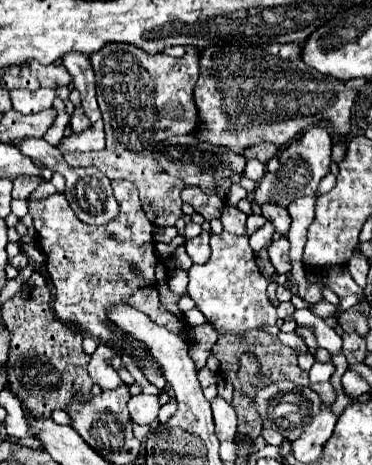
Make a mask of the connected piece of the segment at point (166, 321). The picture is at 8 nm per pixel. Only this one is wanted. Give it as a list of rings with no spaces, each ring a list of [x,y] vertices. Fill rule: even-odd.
[[[123,179],[111,181],[111,185],[121,213],[117,219],[101,227],[79,223],[65,195],[61,193],[55,193],[41,201],[29,201],[29,213],[33,215],[33,225],[37,229],[41,249],[47,257],[45,267],[57,289],[55,313],[63,323],[73,323],[75,327],[89,331],[93,337],[97,337],[97,341],[111,343],[127,355],[133,355],[133,359],[153,361],[145,345],[137,345],[133,337],[125,337],[125,333],[121,333],[121,329],[117,329],[117,325],[113,325],[113,321],[105,317],[105,309],[109,309],[113,301],[129,301],[129,305],[137,305],[137,309],[149,315],[157,325],[163,325],[165,329],[181,335],[189,345],[189,357],[193,357],[193,363],[199,371],[205,367],[205,361],[211,355],[211,349],[217,341],[217,331],[207,323],[199,327],[189,325],[189,321],[177,307],[177,301],[183,295],[177,295],[169,289],[169,273],[165,263],[155,255],[153,225],[143,213],[137,187],[131,181]],[[155,281],[159,281],[159,287],[155,285]]]

